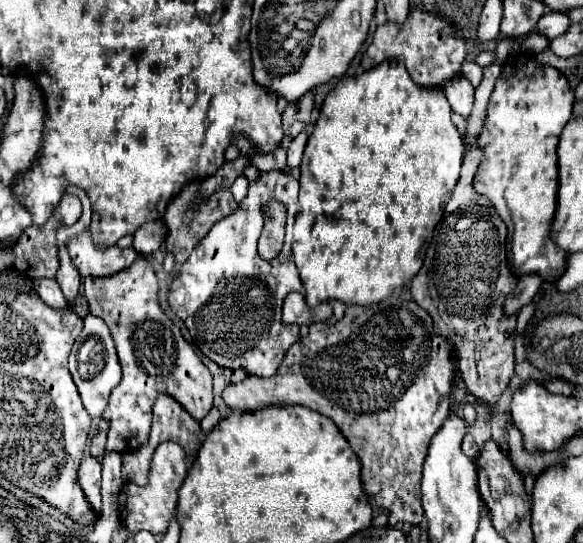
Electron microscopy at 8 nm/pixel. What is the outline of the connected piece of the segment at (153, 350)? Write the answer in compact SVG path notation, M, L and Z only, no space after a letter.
M137 257L131 267L117 275L85 279L85 297L91 313L107 323L123 367L123 379L111 391L109 405L103 413L103 417L111 423L105 453L127 453L147 443L153 419L151 409L159 393L167 393L177 399L177 403L181 403L183 409L197 421L211 411L211 373L195 355L193 347L183 339L179 327L163 313L159 305L157 275L145 257Z

